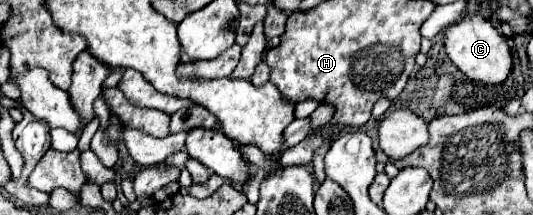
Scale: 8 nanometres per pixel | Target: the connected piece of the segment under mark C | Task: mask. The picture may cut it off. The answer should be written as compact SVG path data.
M480 16L462 18L444 30L444 52L452 60L452 64L462 70L470 80L486 82L486 84L502 84L512 70L512 54L506 38Z

